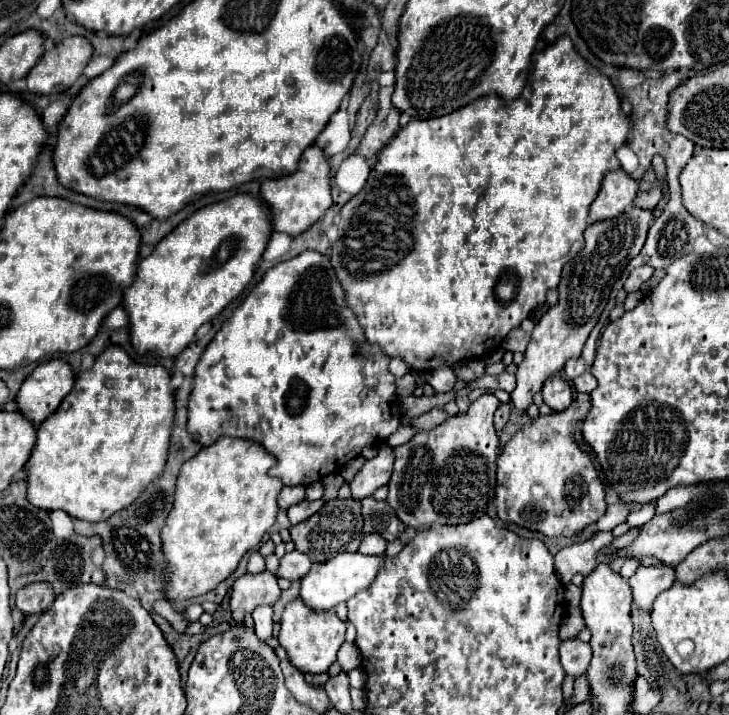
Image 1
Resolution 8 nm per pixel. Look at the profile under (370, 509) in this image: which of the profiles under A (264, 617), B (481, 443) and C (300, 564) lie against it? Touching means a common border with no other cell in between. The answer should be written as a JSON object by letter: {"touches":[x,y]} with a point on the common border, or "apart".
{"A":"apart","B":{"touches":[395,512]},"C":"apart"}

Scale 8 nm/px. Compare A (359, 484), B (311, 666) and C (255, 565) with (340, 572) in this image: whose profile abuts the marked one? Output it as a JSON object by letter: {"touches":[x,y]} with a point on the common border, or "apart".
{"A":"apart","B":{"touches":[311,609]},"C":"apart"}

